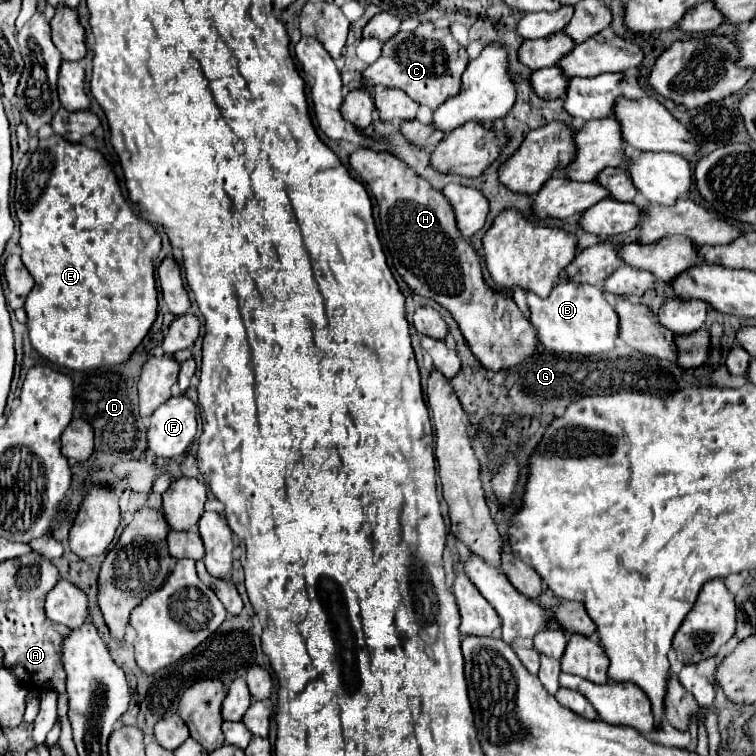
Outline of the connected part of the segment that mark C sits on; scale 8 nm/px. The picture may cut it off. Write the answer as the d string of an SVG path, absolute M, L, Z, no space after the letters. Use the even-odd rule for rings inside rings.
M422 24L412 32L398 32L382 48L380 58L362 72L362 84L372 88L376 84L384 88L400 88L418 104L436 110L448 96L458 94L460 76L468 66L466 48L460 46L448 28L436 28Z

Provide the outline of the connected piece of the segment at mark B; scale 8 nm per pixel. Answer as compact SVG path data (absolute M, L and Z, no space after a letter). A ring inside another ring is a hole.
M562 282L554 286L548 298L528 294L530 322L534 324L540 342L560 354L596 356L614 348L614 336L618 336L618 316L614 306L604 298L602 290L588 284Z

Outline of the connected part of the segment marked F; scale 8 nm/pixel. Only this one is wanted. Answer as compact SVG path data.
M184 394L172 396L150 416L148 448L158 458L176 458L196 436L196 406Z

